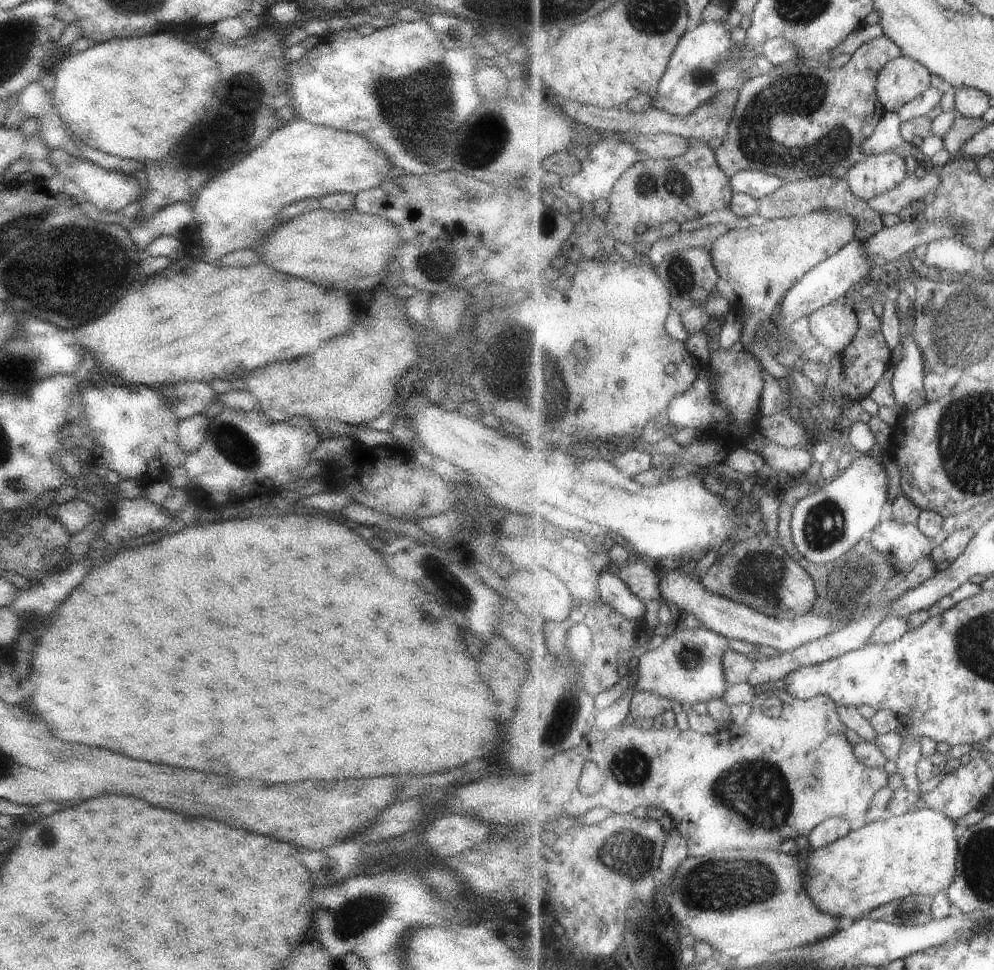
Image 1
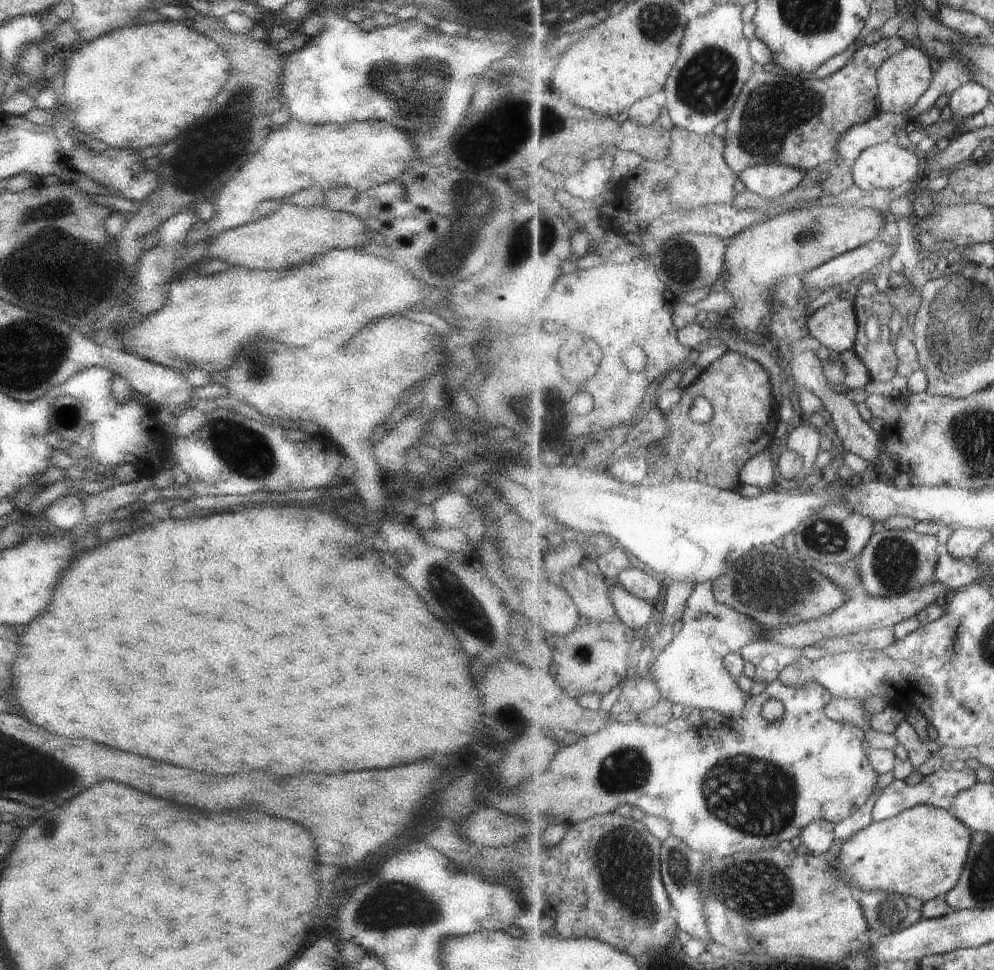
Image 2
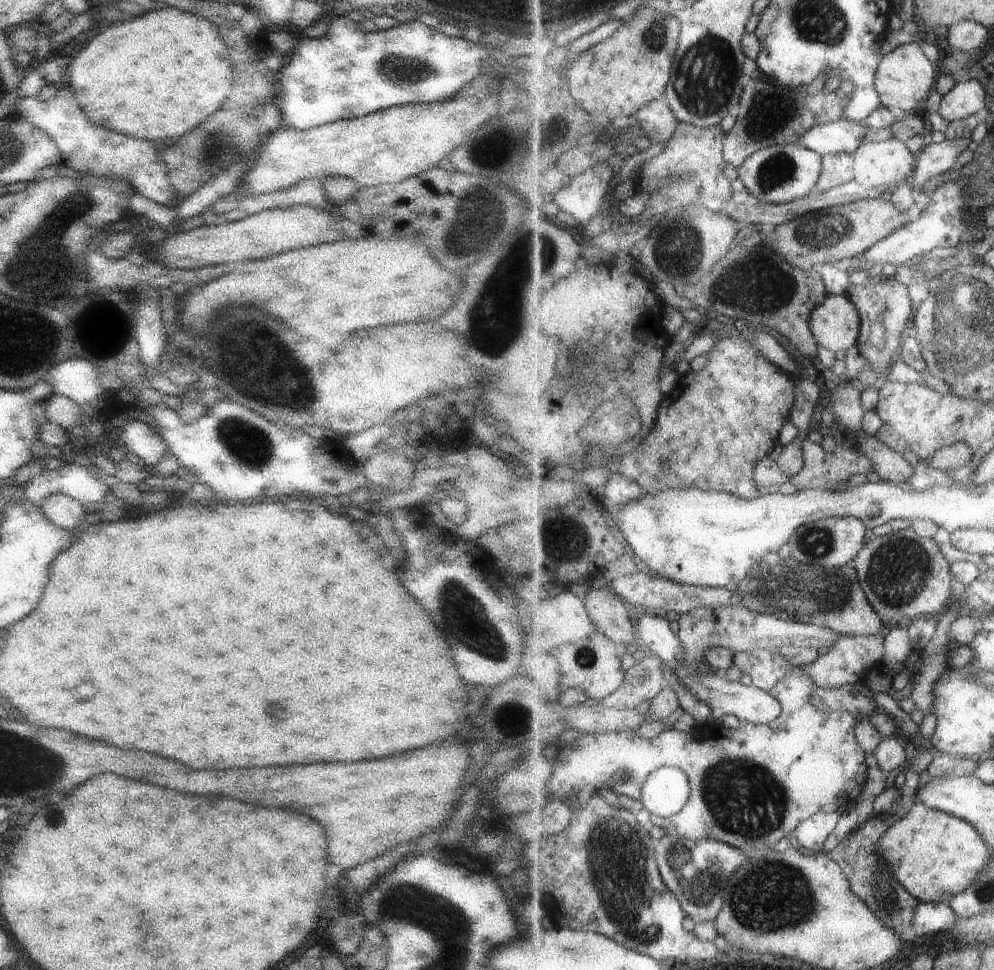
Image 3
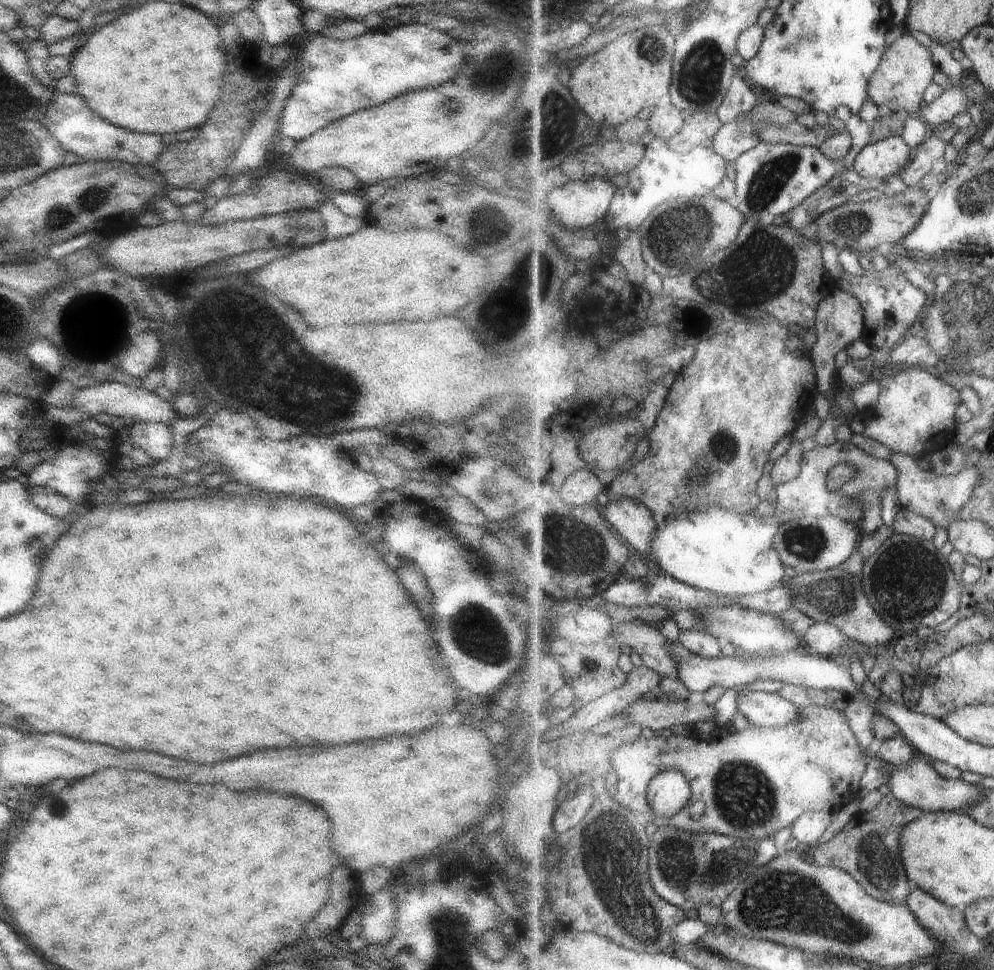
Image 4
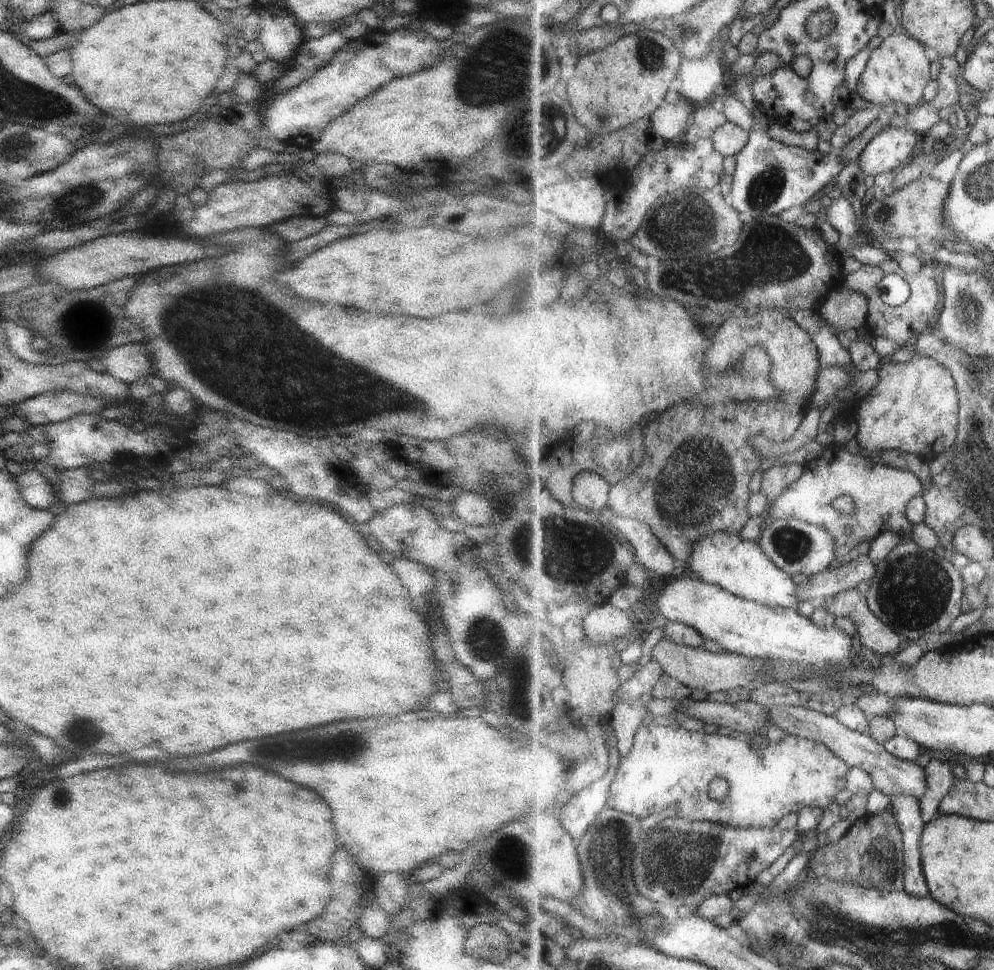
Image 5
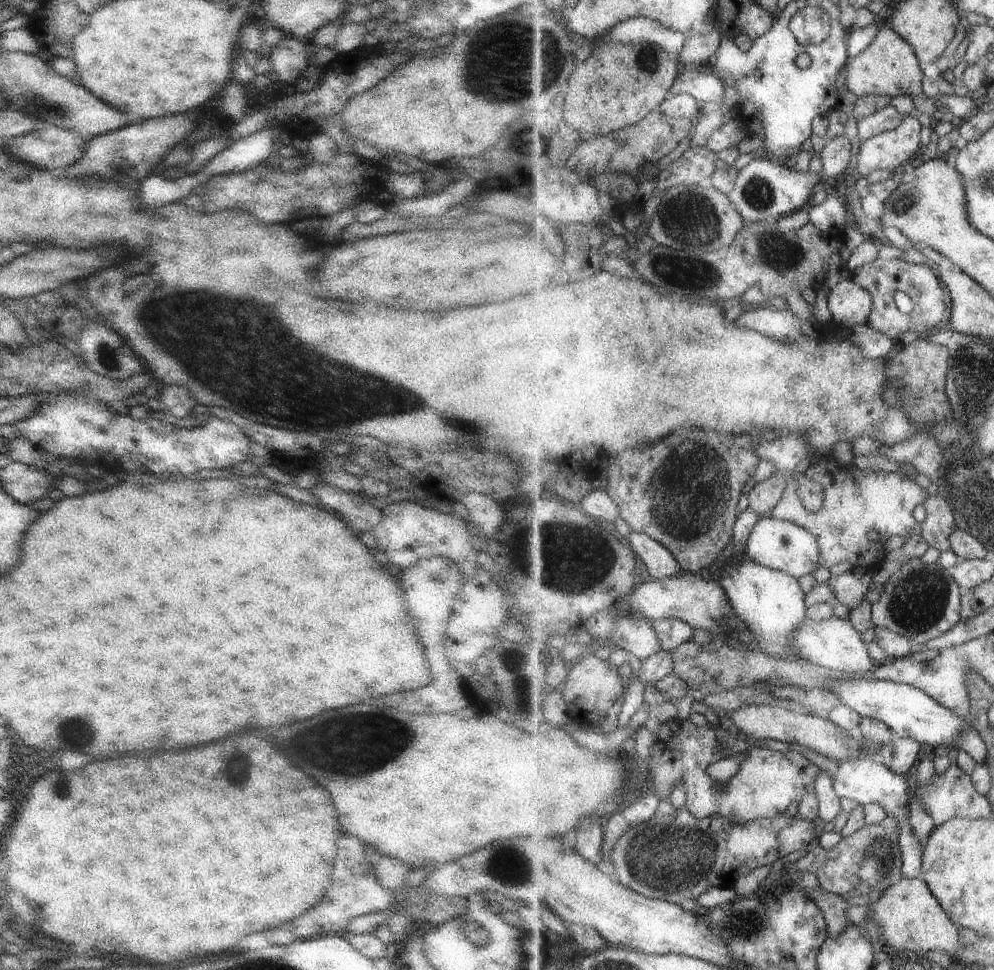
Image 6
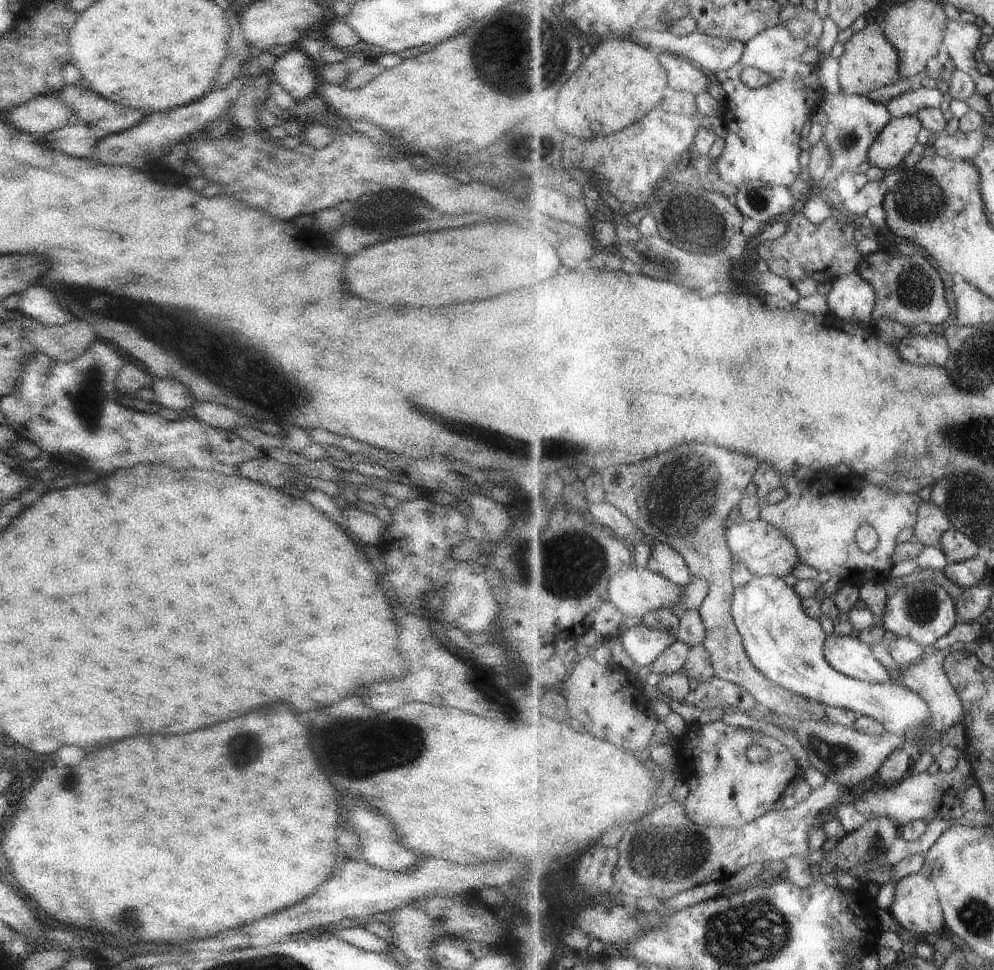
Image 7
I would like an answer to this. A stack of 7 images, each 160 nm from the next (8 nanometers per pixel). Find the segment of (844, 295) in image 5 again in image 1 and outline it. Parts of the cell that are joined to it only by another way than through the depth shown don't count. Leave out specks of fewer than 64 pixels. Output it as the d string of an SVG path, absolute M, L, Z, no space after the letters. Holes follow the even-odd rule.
M832 302L817 310L810 316L810 329L818 342L829 348L833 353L838 352L841 355L842 350L856 338L860 331L860 320L857 316L854 303Z

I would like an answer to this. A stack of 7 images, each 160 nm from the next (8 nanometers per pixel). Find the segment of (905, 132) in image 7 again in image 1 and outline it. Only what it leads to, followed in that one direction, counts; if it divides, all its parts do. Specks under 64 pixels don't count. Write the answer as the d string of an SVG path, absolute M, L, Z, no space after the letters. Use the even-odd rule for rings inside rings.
M881 153L855 164L846 179L851 192L869 202L899 186L911 171L912 167L897 153Z

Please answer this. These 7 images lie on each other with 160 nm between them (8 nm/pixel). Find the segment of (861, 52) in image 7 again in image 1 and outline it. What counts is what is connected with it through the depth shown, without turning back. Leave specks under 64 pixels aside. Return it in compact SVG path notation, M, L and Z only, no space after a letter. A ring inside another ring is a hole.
M902 54L880 72L876 86L878 99L885 111L899 111L928 90L931 78L931 71L924 64Z

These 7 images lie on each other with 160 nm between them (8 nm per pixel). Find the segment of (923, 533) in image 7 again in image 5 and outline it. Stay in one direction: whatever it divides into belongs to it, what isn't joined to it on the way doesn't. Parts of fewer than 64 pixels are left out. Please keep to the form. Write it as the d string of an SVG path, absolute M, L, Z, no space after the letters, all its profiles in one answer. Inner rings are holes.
M949 484L944 487L932 485L925 487L923 499L925 510L921 524L941 536L941 544L949 550L948 554L956 552L954 536L966 522L962 517L964 508L955 492Z

